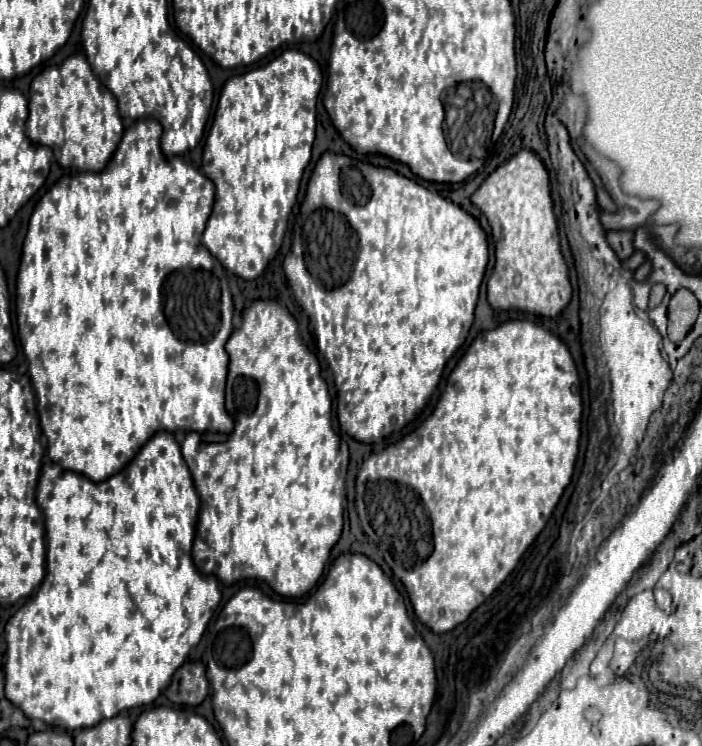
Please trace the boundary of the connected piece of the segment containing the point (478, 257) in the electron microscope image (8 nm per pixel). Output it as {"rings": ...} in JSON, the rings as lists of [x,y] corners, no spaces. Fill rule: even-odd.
{"rings":[[[324,152],[320,160],[316,162],[316,168],[306,188],[306,196],[300,202],[300,218],[302,218],[302,230],[300,230],[298,240],[292,244],[292,250],[284,258],[284,272],[290,282],[290,288],[294,290],[296,302],[302,306],[302,310],[310,318],[310,324],[314,328],[314,336],[318,342],[318,350],[324,354],[324,358],[328,360],[328,366],[334,372],[336,388],[338,388],[340,428],[352,438],[372,444],[380,438],[388,438],[390,432],[404,428],[410,420],[416,418],[416,414],[426,406],[428,398],[438,386],[446,362],[464,344],[468,330],[472,326],[472,318],[474,318],[478,286],[482,284],[484,270],[489,260],[487,236],[474,216],[470,216],[458,204],[448,202],[438,192],[432,192],[420,186],[418,182],[398,174],[396,170],[372,166],[368,162],[350,158],[346,154],[334,154],[334,152]]]}

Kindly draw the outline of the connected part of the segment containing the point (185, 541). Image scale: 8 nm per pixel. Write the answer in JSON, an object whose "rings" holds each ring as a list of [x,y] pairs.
{"rings":[[[156,432],[148,444],[144,444],[136,456],[126,464],[122,472],[110,476],[102,482],[92,482],[84,474],[54,468],[58,464],[50,464],[42,468],[40,480],[36,486],[36,502],[46,520],[46,576],[40,588],[24,602],[24,606],[6,622],[6,698],[22,708],[22,712],[30,718],[38,718],[48,726],[58,726],[64,730],[80,730],[96,726],[104,718],[116,716],[120,710],[144,706],[156,700],[156,696],[170,684],[172,674],[182,666],[188,652],[200,642],[206,624],[210,622],[214,610],[220,604],[220,586],[216,576],[202,576],[192,562],[192,542],[194,542],[194,526],[200,512],[200,498],[196,496],[196,488],[192,484],[192,476],[188,466],[184,464],[182,452],[174,434]]]}

